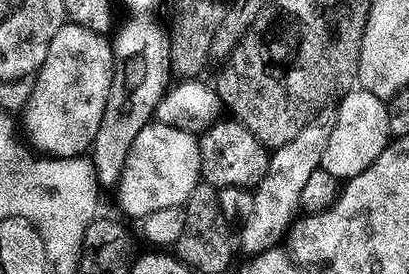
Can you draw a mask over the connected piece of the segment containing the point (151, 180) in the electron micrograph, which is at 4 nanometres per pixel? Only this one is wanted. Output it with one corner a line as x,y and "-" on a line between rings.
154,119
143,127
143,131
139,131
139,135
135,135
135,143
131,143
127,161
115,181
117,201
127,216
140,219
163,207
184,206
187,195
195,191
200,181
197,137

